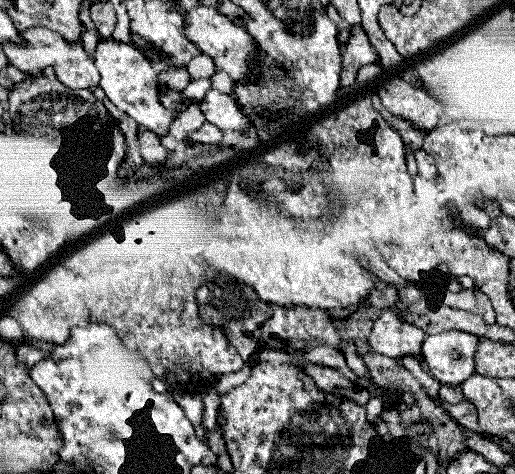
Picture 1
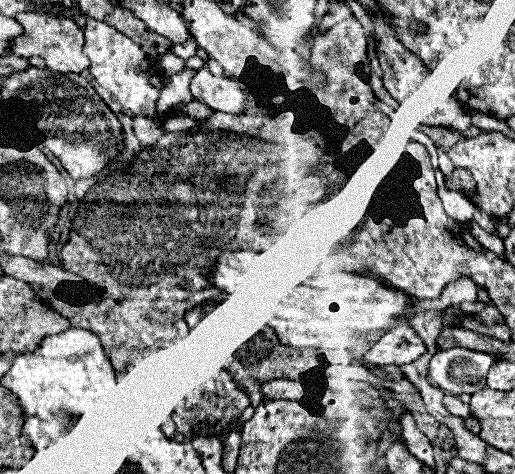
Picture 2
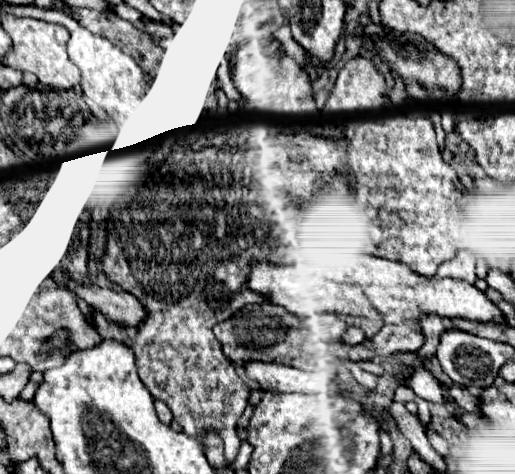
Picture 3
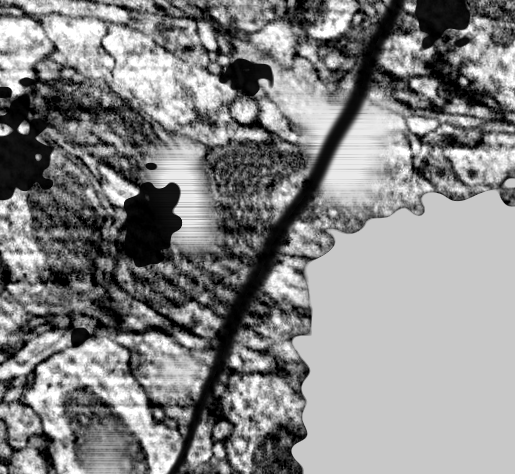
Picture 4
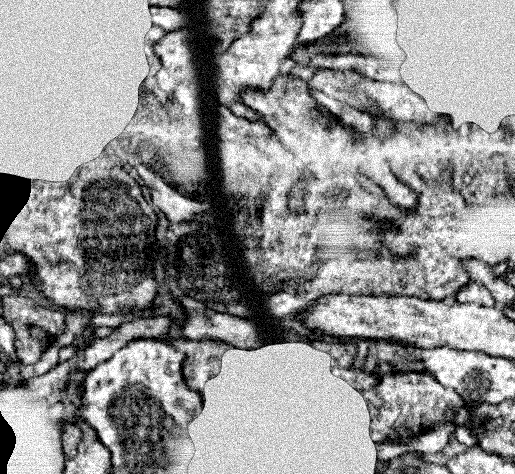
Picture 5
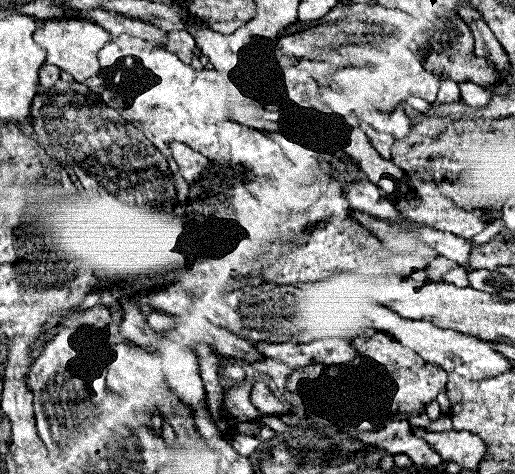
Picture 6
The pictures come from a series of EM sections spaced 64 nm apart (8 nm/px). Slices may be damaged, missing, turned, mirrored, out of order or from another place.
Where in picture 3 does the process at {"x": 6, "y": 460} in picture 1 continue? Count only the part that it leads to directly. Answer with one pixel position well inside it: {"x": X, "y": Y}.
{"x": 28, "y": 435}

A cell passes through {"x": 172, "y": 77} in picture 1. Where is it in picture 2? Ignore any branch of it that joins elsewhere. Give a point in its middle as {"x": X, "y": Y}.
{"x": 171, "y": 65}

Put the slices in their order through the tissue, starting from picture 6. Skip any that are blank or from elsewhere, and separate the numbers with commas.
6, 5, 4, 3, 2, 1

